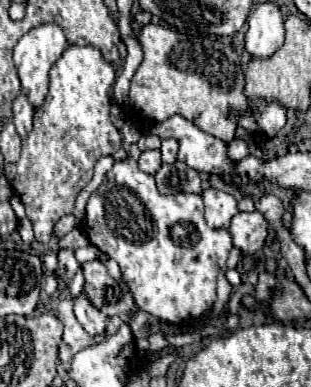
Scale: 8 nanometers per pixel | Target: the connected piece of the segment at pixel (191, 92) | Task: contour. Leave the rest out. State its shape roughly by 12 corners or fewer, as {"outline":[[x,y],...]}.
{"outline":[[155,24],[133,108],[153,124],[173,114],[233,140],[251,108],[237,52],[215,36]]}

